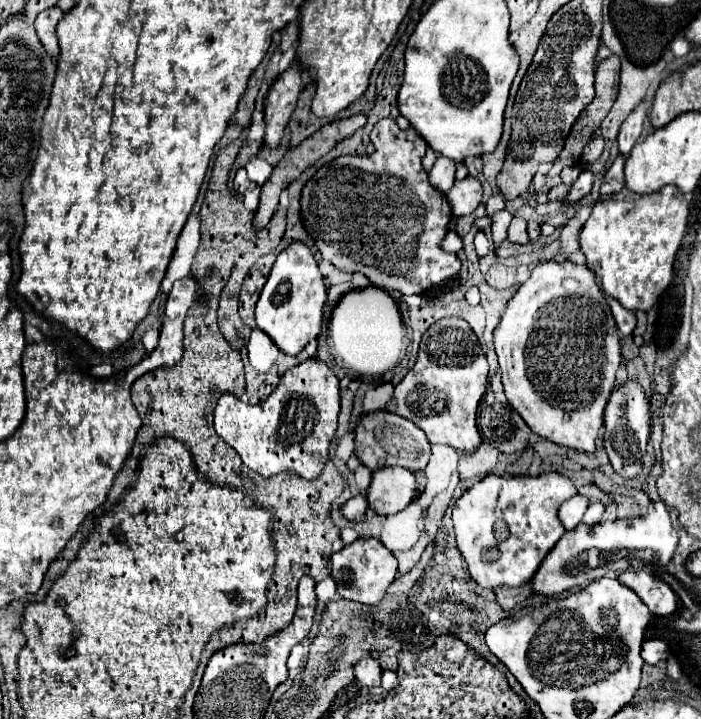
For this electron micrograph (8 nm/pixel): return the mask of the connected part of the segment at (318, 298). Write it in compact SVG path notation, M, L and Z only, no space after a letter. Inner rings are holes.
M292 243L278 255L260 293L256 303L256 325L276 343L280 351L286 355L298 355L308 341L318 337L324 321L324 303L326 285L312 251L304 243Z

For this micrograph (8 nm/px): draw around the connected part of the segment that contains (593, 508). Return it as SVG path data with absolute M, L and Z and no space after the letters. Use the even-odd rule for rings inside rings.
M594 503L588 507L588 511L584 513L584 523L586 525L596 525L600 519L602 519L602 513L604 513L604 505L602 503Z

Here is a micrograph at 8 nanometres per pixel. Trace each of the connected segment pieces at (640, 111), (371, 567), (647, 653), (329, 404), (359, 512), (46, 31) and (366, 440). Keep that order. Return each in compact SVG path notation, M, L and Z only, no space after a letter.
M640 103L636 105L636 109L628 115L628 119L624 121L622 129L620 129L620 137L618 137L618 151L622 155L630 155L630 149L634 147L634 143L638 141L640 133L642 133L642 123L644 123L644 117L646 117L646 111L648 111L648 105L646 103Z
M356 539L352 545L330 557L330 575L336 581L338 593L344 599L358 601L364 605L378 605L386 595L386 589L396 577L398 561L378 539Z
M648 639L644 645L642 645L642 659L650 665L662 661L668 657L668 645L662 641L662 639Z
M308 359L288 369L282 375L280 385L260 405L248 405L236 395L224 393L216 403L214 427L216 433L238 451L244 465L262 477L288 471L304 479L316 479L336 433L338 411L338 377L326 363Z
M356 495L352 499L348 499L342 507L340 507L340 513L344 519L348 521L364 521L366 517L366 509L368 509L368 503L364 501L364 495Z
M50 7L46 11L42 11L36 19L36 33L40 37L40 41L44 43L44 47L48 49L48 53L52 53L52 57L58 57L60 47L58 47L58 37L56 37L56 25L62 19L62 11L58 7Z
M386 409L374 411L374 413L364 413L360 423L354 429L354 441L356 441L354 455L370 471L388 467L388 465L390 467L398 465L398 467L404 467L410 471L422 471L428 465L430 443L428 443L424 431L420 431L412 421L408 421L396 413L390 413Z

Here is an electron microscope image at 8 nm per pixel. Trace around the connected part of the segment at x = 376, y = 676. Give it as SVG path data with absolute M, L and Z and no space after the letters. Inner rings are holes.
M366 657L366 659L360 659L356 665L354 665L354 675L356 679L366 685L366 687L376 687L380 685L380 675L382 675L382 669L380 669L380 663L372 657Z

